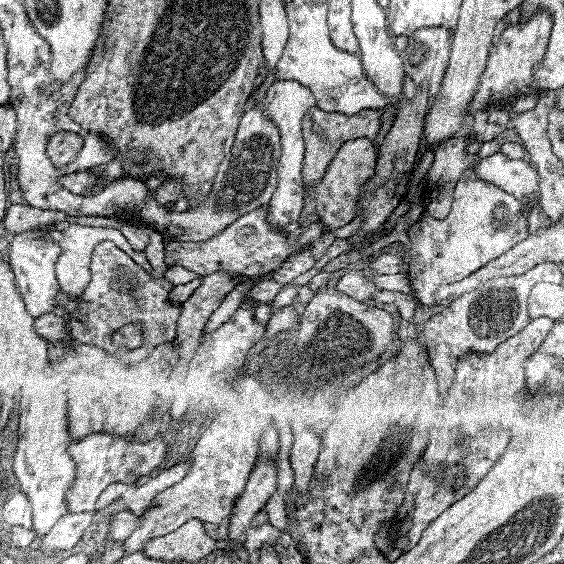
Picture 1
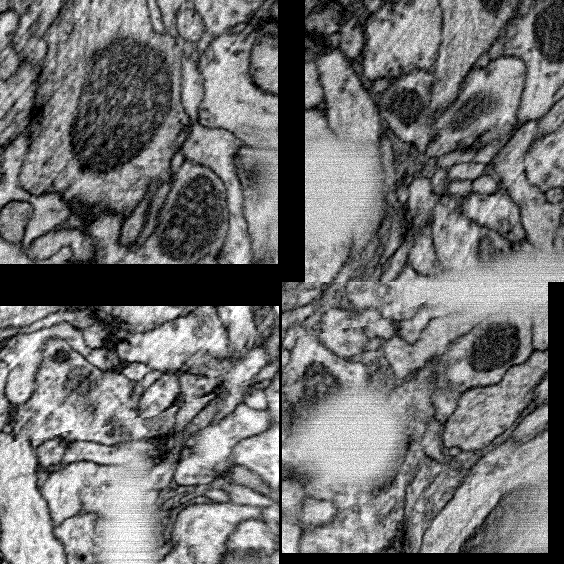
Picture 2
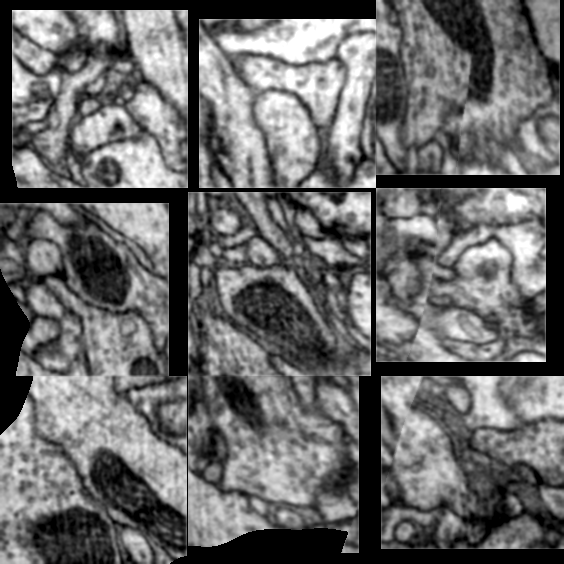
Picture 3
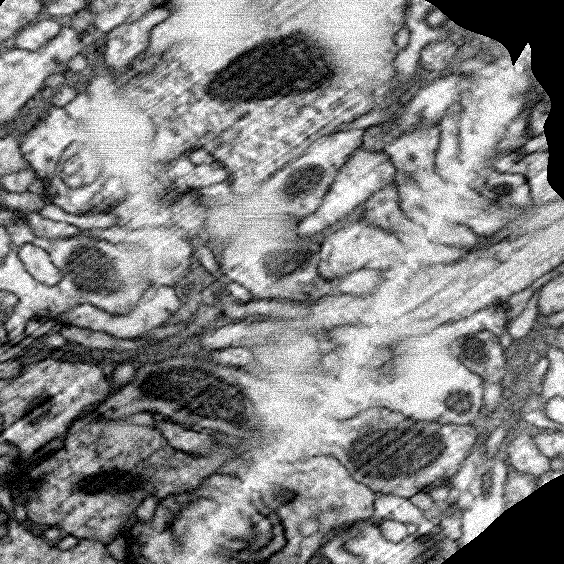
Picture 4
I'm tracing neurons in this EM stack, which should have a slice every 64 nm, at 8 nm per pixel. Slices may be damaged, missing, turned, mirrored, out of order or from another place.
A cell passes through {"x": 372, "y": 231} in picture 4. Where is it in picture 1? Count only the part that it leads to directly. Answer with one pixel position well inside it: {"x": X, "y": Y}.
{"x": 338, "y": 194}

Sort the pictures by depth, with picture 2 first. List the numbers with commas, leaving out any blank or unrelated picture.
2, 1, 3, 4

